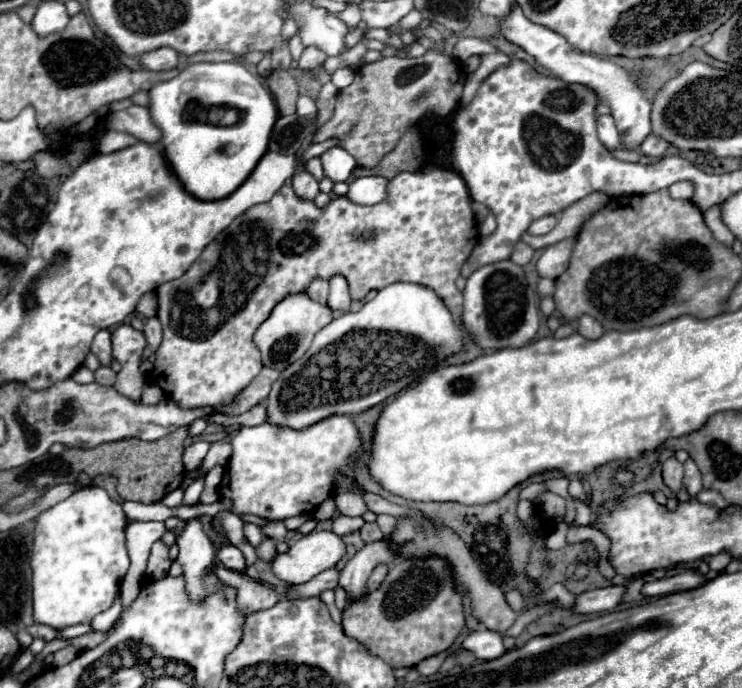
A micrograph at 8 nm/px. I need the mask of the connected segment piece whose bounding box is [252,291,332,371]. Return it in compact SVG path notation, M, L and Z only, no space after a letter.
M306 291L292 293L292 295L286 295L280 303L276 303L276 307L268 315L268 319L256 329L252 341L260 349L264 367L282 371L288 365L292 365L294 361L298 361L308 351L314 335L322 327L326 327L330 321L332 321L332 309L328 305L316 303L314 299L308 297Z

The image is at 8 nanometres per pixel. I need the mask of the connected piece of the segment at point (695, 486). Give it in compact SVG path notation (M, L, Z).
M688 459L684 463L684 467L686 467L686 471L684 471L684 489L690 495L690 499L696 499L696 495L704 489L702 475L700 475L700 471L698 471L698 467L692 459Z

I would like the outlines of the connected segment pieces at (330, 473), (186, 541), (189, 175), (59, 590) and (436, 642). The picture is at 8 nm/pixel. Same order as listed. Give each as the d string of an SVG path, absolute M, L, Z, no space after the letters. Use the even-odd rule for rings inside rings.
M332 415L304 431L294 431L288 427L276 427L262 423L256 427L240 427L238 435L232 439L232 459L226 465L219 492L223 497L230 497L234 503L234 513L252 513L262 519L288 519L314 511L320 503L330 499L338 489L338 477L344 475L352 479L352 487L358 489L352 463L360 457L362 435L354 421L346 415Z
M200 517L186 521L186 525L180 531L176 543L180 547L178 561L184 569L188 595L192 599L200 601L208 593L220 589L222 583L212 573L206 571L206 567L212 565L212 559L214 559L216 551L214 551L212 543L210 543L210 539L204 531L204 523L202 523Z
M226 61L226 63L194 63L194 65L188 65L178 77L154 85L150 89L150 115L152 115L152 121L162 129L162 145L164 145L166 159L170 161L178 179L184 183L186 191L196 195L198 199L214 201L214 199L224 199L232 191L236 191L236 187L244 183L244 179L252 173L252 167L256 167L260 157L266 153L272 127L278 119L278 109L270 91L266 89L266 85L258 75L250 73L246 65L238 61ZM188 103L200 103L204 107L226 105L226 107L238 109L240 121L230 127L220 127L212 123L202 123L196 119L186 119Z
M96 485L84 491L82 505L86 509L80 509L80 491L78 491L70 495L66 501L42 513L36 521L36 537L30 551L34 621L42 625L50 625L54 629L62 629L76 623L90 623L94 615L106 611L114 603L120 591L120 583L130 565L128 551L124 545L124 525L126 525L124 511L116 509L106 489Z
M438 557L398 559L380 589L370 593L366 601L352 605L352 637L382 657L392 669L414 667L446 651L462 627L462 597L452 585L450 565Z

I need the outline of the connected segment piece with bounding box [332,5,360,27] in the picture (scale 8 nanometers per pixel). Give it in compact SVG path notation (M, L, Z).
M356 5L356 7L348 7L348 9L342 11L342 13L332 13L332 15L338 15L338 17L344 19L346 23L352 23L352 27L360 23L360 11L358 11L358 5Z

